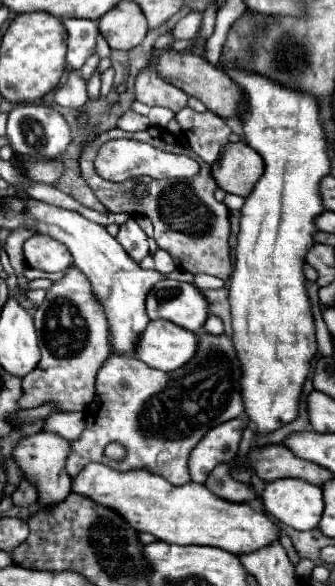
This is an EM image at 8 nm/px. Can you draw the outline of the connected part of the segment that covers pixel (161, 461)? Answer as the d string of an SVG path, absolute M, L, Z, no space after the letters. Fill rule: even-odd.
M199 332L197 340L199 340L197 352L191 358L191 362L187 362L187 366L181 366L179 370L173 372L149 368L135 356L127 356L127 354L111 354L105 360L105 364L97 372L95 400L85 412L85 430L79 440L71 442L71 454L67 458L67 472L71 478L77 476L89 462L101 462L121 472L151 470L153 474L163 476L175 486L191 482L187 464L195 444L217 424L223 424L227 420L245 414L243 396L241 396L241 364L231 338L227 334L213 336L209 332ZM109 442L119 442L127 448L125 460L113 462L105 458L103 448Z

